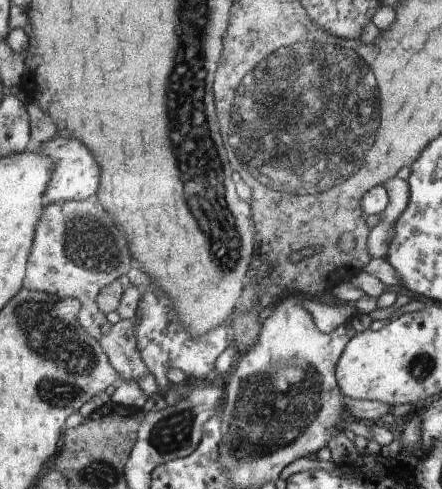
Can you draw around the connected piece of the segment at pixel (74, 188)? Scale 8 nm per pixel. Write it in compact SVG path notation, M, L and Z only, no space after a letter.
M54 138L43 143L37 153L50 157L54 163L54 173L52 173L52 179L45 193L45 205L58 203L58 201L88 199L90 195L98 191L100 167L96 159L90 155L90 151L80 141Z

